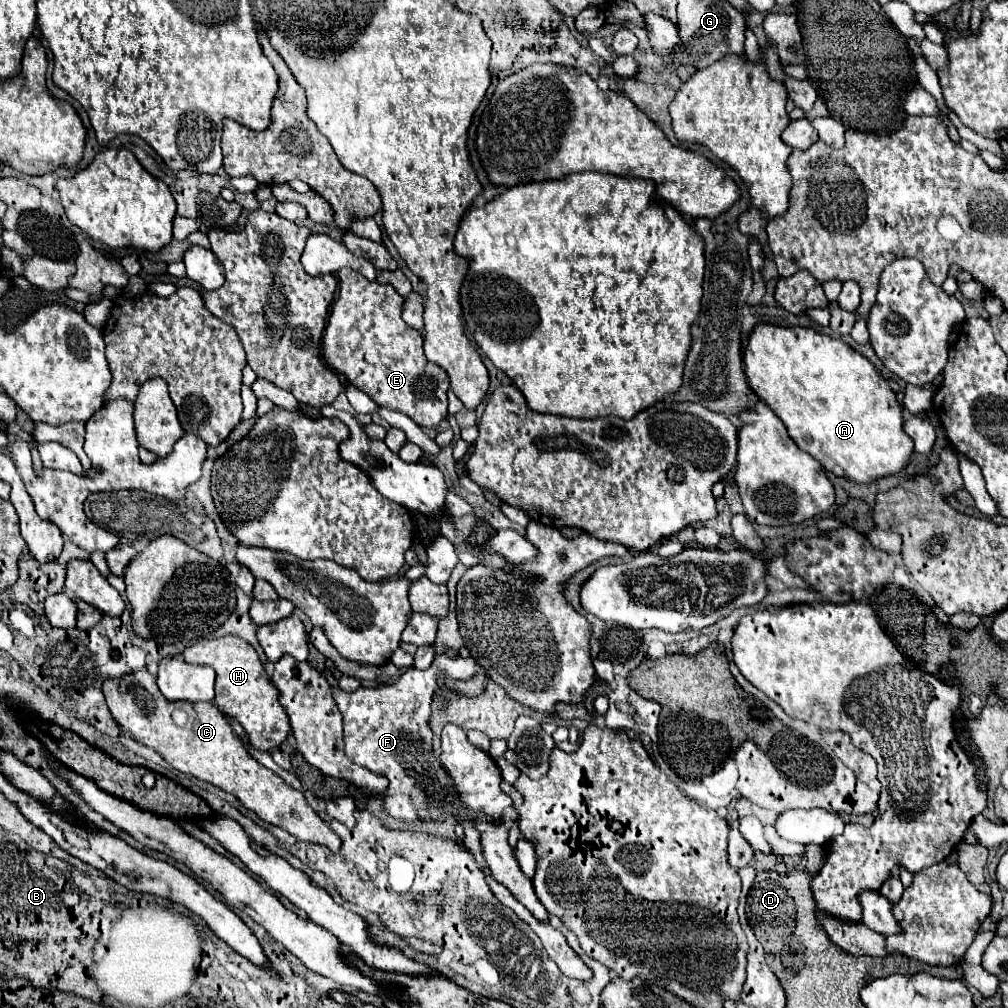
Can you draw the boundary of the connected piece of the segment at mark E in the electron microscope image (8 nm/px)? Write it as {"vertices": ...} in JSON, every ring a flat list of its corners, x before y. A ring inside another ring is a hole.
{"vertices":[[339,271,339,299,331,307,331,315,327,321,325,337,323,337,323,355,325,361,347,375,347,379,367,393,379,407,403,411,409,415,419,427,437,427,443,417,447,417,447,389,449,377,447,371,439,365,433,365,423,355,423,335,409,327,401,319,403,311,403,297,391,287,381,283,371,283,357,271]]}

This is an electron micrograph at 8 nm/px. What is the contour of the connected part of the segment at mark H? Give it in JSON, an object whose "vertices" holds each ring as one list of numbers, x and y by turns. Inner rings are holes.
{"vertices":[[233,635,211,639,211,641,199,641,183,651,183,659,187,663,211,665,215,669,217,673,215,705,243,725,255,749,259,751,279,749,281,743,291,735,293,729,289,717,285,715,279,703,277,687,273,687,257,651,247,641]]}

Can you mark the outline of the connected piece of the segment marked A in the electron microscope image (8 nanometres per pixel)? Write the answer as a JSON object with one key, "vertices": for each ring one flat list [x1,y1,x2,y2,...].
{"vertices":[[757,325,743,347,743,371,749,387,763,399,771,411,783,421,791,439,799,449,815,457,827,471,855,483,871,483,889,475,901,473,915,449,909,435,903,431,903,407,889,387,889,381,873,363,851,349,841,339,817,333,809,327,775,327]]}

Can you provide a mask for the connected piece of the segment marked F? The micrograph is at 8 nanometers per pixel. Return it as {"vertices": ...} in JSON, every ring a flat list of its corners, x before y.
{"vertices":[[439,655,429,669,407,669,395,683,385,687,359,687,351,693,339,687,331,689,331,695,343,715,345,755,349,755,353,763,389,781,389,787,375,797,383,801,383,807,391,817,413,825,419,821,417,817,435,815,443,807,451,813,469,813,451,775,433,753,433,731,429,727,429,719,431,697,437,689,437,673,445,673,445,677,451,679,471,679,479,671,481,665,473,657]]}

